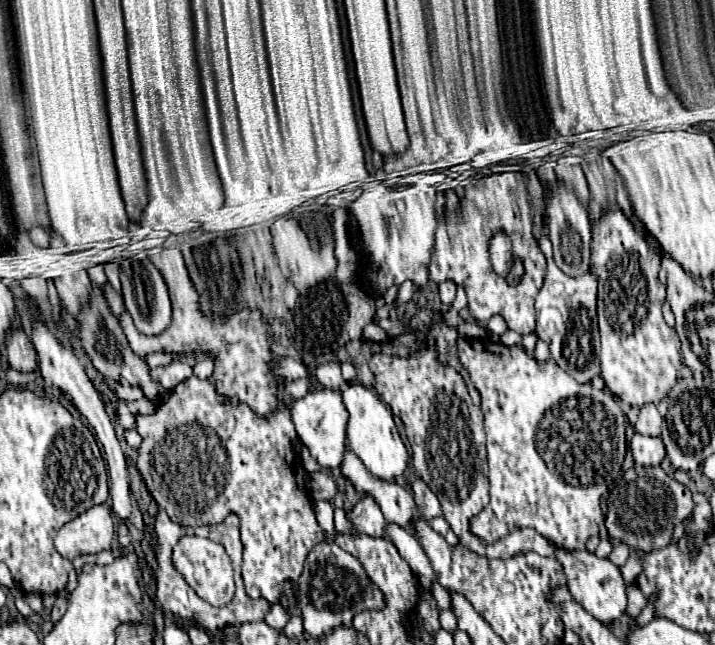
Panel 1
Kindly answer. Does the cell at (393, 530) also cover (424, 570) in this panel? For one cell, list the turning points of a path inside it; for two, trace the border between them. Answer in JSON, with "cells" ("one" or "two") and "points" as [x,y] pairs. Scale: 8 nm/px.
{"cells":"one","points":[[410,550]]}

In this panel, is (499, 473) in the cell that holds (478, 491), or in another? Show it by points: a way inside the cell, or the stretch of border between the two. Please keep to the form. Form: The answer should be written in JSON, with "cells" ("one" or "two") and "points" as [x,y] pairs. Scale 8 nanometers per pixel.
{"cells":"two","points":[[485,437],[489,504],[484,508],[483,513],[478,514],[472,520],[472,530]]}

